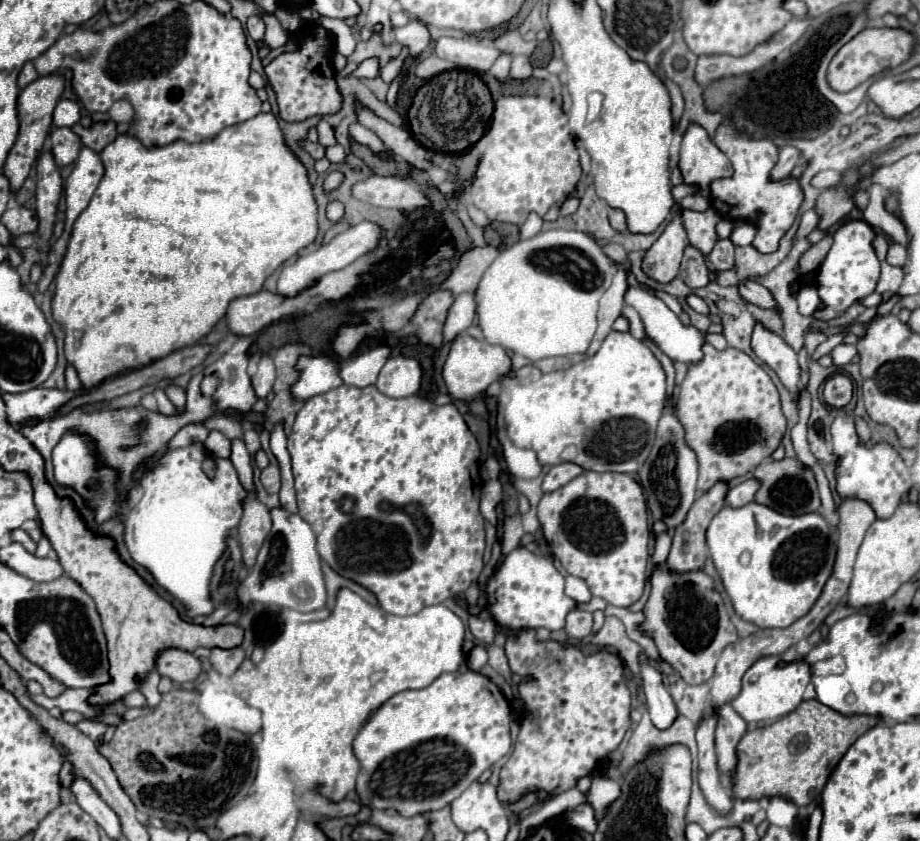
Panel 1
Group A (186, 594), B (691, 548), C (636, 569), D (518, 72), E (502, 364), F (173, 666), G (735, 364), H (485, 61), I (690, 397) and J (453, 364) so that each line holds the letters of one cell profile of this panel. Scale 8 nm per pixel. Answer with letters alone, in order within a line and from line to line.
A
B
C
D
E J
F
G I
H

